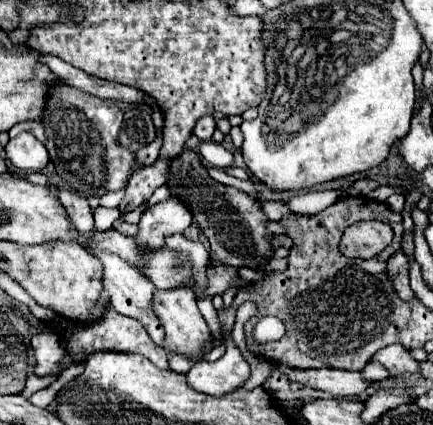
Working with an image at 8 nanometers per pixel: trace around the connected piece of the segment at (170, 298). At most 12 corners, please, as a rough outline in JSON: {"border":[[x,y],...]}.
{"border":[[192,286],[156,288],[164,346],[200,360],[212,334]]}

